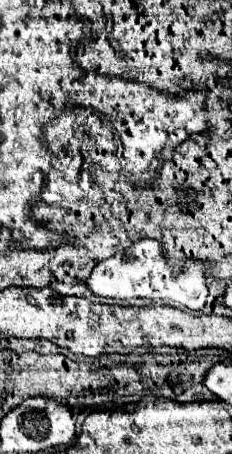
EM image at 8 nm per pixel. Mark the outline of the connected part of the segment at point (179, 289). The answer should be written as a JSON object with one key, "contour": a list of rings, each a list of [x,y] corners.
{"contour":[[[138,240],[130,248],[118,250],[114,256],[98,262],[92,270],[92,274],[84,280],[88,290],[94,296],[104,298],[150,298],[150,300],[164,300],[164,302],[176,302],[184,308],[193,311],[201,311],[206,304],[209,294],[208,282],[210,278],[204,276],[204,270],[208,268],[208,262],[202,260],[184,260],[184,268],[174,268],[160,250],[158,240]]]}

